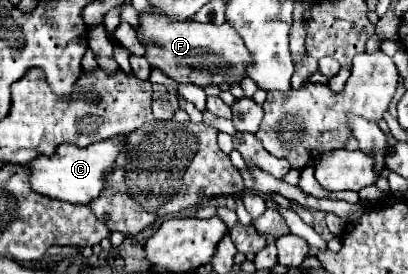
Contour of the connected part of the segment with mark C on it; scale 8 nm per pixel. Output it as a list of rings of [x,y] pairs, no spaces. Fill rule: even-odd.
[[[124,137],[98,141],[88,147],[78,147],[76,143],[64,143],[56,149],[56,153],[52,157],[36,157],[36,161],[32,161],[28,165],[32,191],[46,195],[46,197],[56,197],[60,201],[88,205],[90,201],[94,201],[100,195],[104,177],[112,171],[112,165],[114,165],[122,145],[124,145]]]

